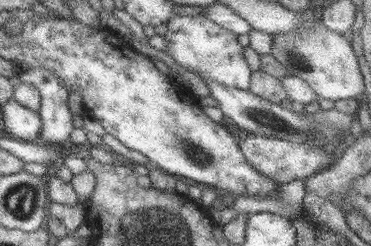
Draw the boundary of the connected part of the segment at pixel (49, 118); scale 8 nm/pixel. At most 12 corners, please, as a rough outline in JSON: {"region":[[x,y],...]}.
{"region":[[30,70],[22,81],[43,93],[40,142],[70,141],[76,125],[71,91],[50,70]]}

